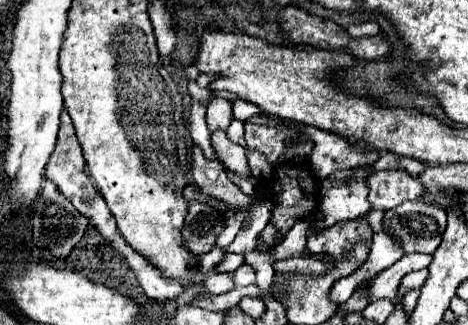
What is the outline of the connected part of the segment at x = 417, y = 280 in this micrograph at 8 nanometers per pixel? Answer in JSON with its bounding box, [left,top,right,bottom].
[400,268,428,296]

